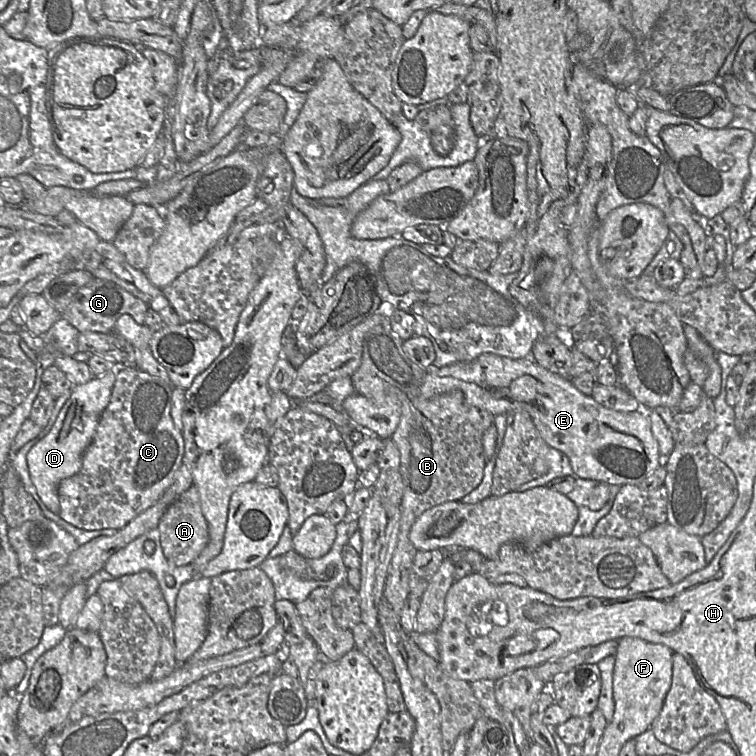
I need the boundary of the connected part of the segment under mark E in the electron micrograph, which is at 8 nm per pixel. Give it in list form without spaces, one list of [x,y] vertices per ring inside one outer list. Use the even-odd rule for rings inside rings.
[[[484,353],[472,361],[456,362],[441,368],[431,365],[425,370],[426,375],[419,387],[423,398],[429,399],[458,390],[470,405],[486,410],[494,416],[511,411],[526,411],[548,446],[563,452],[569,458],[576,478],[595,480],[608,485],[638,485],[664,461],[645,410],[640,408],[636,411],[620,412],[608,409],[597,403],[592,396],[581,393],[573,385],[572,379],[550,372],[531,358],[511,359]]]

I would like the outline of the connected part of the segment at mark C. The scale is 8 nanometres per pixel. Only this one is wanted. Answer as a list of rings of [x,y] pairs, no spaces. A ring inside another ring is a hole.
[[[131,367],[116,368],[116,381],[112,389],[109,404],[101,414],[99,423],[96,428],[94,438],[86,449],[82,458],[82,467],[75,475],[65,478],[59,482],[58,496],[60,502],[59,516],[69,524],[83,530],[103,530],[116,529],[120,530],[130,521],[141,514],[143,511],[154,505],[162,496],[164,491],[171,485],[174,475],[183,464],[184,456],[184,439],[181,430],[178,430],[171,417],[172,393],[175,387],[166,383],[158,377],[152,376],[145,371]]]

